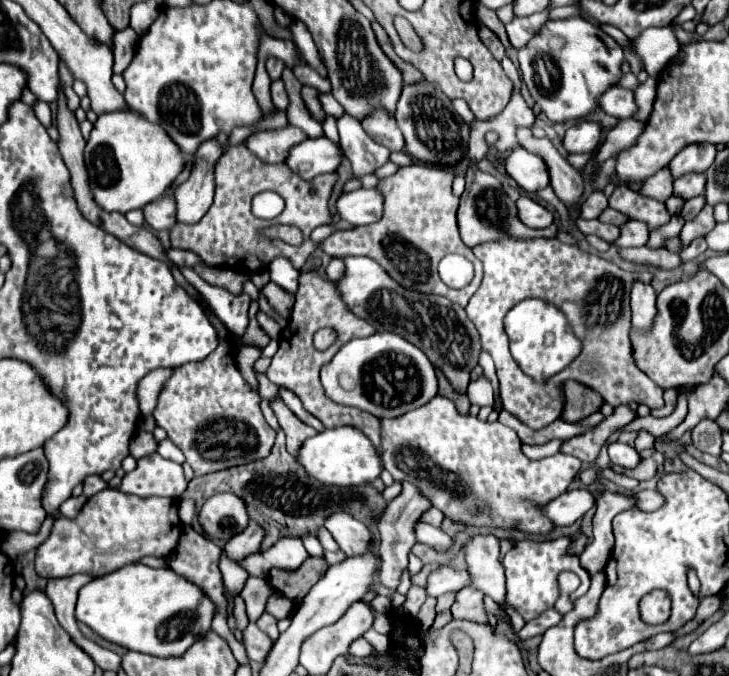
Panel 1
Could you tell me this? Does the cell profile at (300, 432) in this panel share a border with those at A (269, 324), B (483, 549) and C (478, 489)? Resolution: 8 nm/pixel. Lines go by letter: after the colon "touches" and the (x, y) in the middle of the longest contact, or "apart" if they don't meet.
A: apart
B: apart
C: apart

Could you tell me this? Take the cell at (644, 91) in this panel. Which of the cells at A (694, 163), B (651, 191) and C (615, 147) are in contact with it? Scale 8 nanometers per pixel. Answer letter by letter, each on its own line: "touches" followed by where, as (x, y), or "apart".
A: apart
B: apart
C: touches (638, 120)

